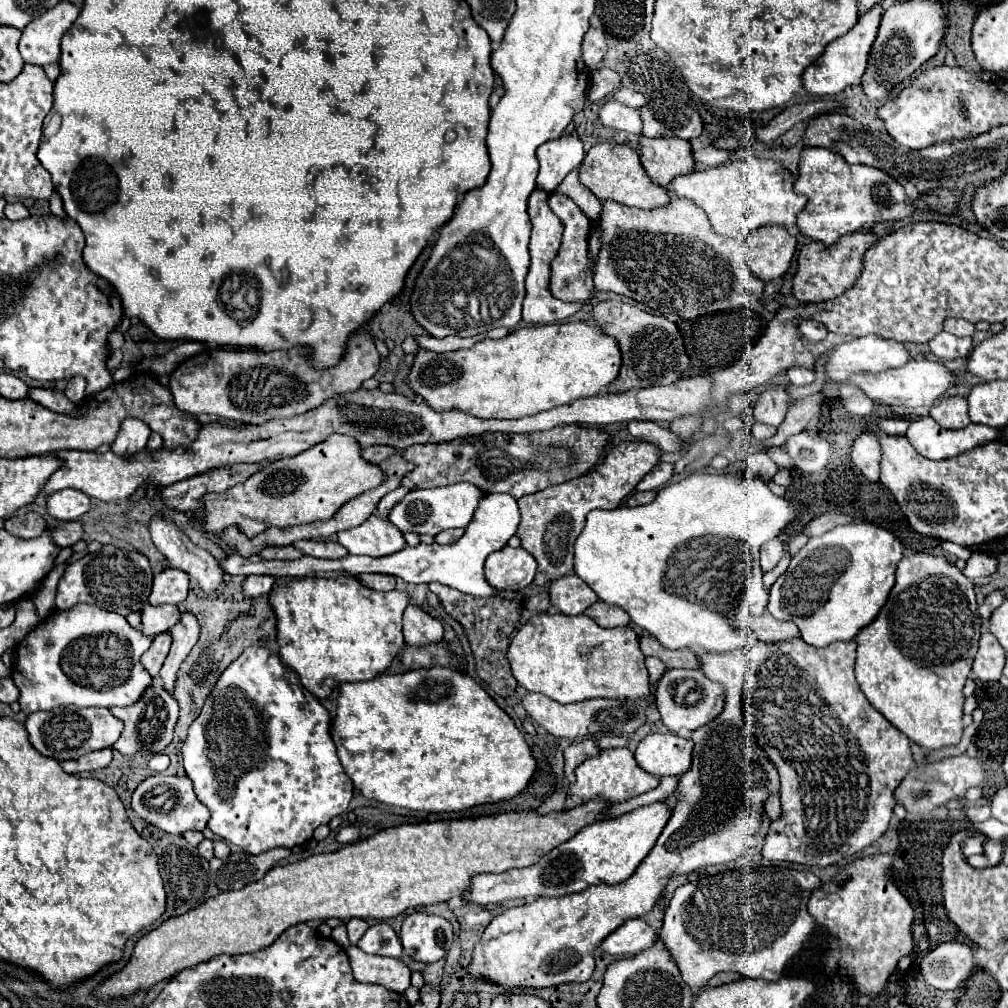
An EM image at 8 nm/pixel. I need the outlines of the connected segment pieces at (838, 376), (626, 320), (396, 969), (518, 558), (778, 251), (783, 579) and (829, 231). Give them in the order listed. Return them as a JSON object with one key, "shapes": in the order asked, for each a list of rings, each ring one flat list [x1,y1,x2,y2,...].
{"shapes":[[[862,336,840,344,826,362,826,376,844,382,858,372,884,372,908,364,910,352,904,344,880,336]],[[606,300,592,304,590,322,602,328,604,334,616,338,620,354,622,354,622,368,618,378,606,388,608,392,628,392,632,388,650,388,650,386,664,386,672,384,682,378,684,370,688,368,688,356,684,350,684,338,678,326,664,316,648,314,636,306]],[[350,946,346,952,354,970,354,978,358,982,380,984,400,994,410,986,410,970,400,958,372,956,362,952,358,946]],[[504,546,486,558,484,574,490,586,502,590,522,590,536,574,536,560,522,546]],[[764,226,746,238,746,264,762,282,782,278,792,264,796,236,782,226]],[[852,522,844,526,836,526,834,530,810,538,798,554,792,556,788,570,772,584,768,612,778,620,790,620,800,628,800,636,810,646,828,646,836,640,852,640,864,626,868,626,874,616,884,606,892,586,894,586,894,570,902,558,900,540,888,532,886,528,872,522]],[[802,148,798,162,796,194,808,196,806,208,798,214,798,230,818,242,836,244,842,236,872,228,884,220,904,220,912,216,912,204,904,196,904,188,878,168,854,166,830,148]]]}

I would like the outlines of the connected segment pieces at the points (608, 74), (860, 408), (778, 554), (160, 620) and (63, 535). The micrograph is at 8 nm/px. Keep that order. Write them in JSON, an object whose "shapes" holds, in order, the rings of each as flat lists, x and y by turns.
{"shapes":[[[600,68,590,78,590,84,586,88,586,98,590,102,598,104,598,102,610,98,618,90,618,86,620,86,620,76,610,68]],[[842,386,840,398,842,398,846,410,854,416,866,416,866,414,872,412,872,400,858,394,858,390,852,388,852,386]],[[774,538,770,542,766,542,762,548,760,548,760,564,762,564,762,570,768,572,772,570,778,560,782,558,782,552,784,552,784,544,780,538]],[[146,604,142,608,142,634,154,638,162,632,168,632,180,618,180,608,172,604,152,606]],[[76,520,76,522,60,522,54,530,54,542,58,546,72,546,76,544,80,538,82,538,84,530,82,530,82,524]]]}

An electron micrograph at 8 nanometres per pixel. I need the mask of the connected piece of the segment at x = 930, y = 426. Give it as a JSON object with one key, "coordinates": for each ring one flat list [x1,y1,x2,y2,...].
{"coordinates":[[924,416,910,424,906,438,922,456,932,460,944,460,970,448,988,444,996,438,996,434,996,428,984,424,968,424,962,430,946,430,938,426,930,416]]}

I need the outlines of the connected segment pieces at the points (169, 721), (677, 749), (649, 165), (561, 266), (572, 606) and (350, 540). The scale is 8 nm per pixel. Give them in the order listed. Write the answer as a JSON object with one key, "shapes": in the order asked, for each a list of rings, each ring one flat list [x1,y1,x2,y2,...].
{"shapes":[[[152,684,150,688,146,688,144,696,140,696,140,700,132,706,124,706,124,708,110,708,112,714,116,718,120,718,124,722,124,732,120,736,120,740,114,744,116,750,120,750,122,754,136,754,136,752,162,752,170,742,172,742,172,732,174,732,174,724,178,720,178,702,176,698,160,684]],[[672,732,650,734,640,740,634,758,642,770,662,776,682,776,692,762,692,740,684,740]],[[640,138,640,162,648,178,662,186,670,188,670,182,676,176,686,176,696,170,696,160,692,146,680,138]],[[550,196,548,198,550,210,560,218,564,224,562,244,558,248,558,254,554,256,550,264,550,292,554,298,572,302,572,300,590,300,596,294,596,288,592,284,592,272,588,270,588,234,590,234,590,220,584,216,584,212,566,196]],[[568,574,550,584,550,602,562,614,576,616,598,602,598,596,582,578,578,578,576,574]],[[376,514,368,516,368,520,356,528,342,530,338,534,338,542,350,554,366,556,388,556,406,546,402,532,390,520,382,520]]]}

